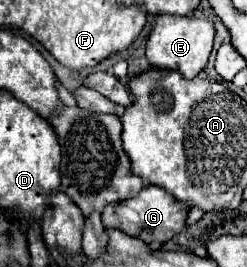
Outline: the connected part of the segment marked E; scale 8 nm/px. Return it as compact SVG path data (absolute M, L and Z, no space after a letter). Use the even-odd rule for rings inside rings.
M159 16L147 40L147 60L153 68L179 70L185 78L195 78L207 64L213 50L215 28L209 20L195 16Z

